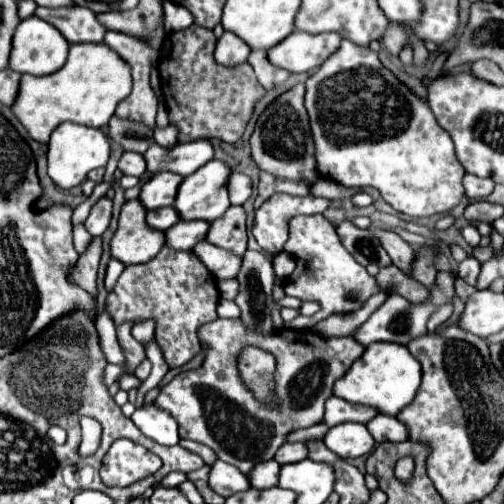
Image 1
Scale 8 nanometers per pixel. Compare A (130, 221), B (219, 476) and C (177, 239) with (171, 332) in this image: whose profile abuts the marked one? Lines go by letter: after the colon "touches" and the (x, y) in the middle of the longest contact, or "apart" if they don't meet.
A: touches (147, 260)
B: apart
C: touches (177, 251)

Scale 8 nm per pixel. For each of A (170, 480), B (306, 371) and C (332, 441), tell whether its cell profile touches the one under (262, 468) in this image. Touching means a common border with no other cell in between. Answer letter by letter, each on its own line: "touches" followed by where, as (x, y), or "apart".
A: apart
B: touches (259, 462)
C: apart

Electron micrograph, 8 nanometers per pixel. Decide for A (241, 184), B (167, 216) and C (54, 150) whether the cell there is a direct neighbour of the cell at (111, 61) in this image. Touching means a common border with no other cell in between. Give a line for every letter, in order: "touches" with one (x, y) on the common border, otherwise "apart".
A: apart
B: apart
C: touches (73, 122)

